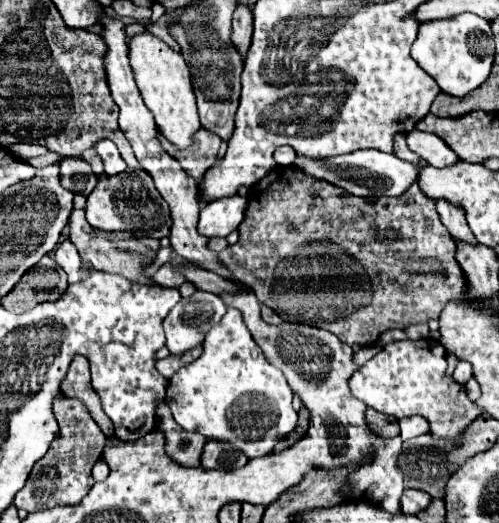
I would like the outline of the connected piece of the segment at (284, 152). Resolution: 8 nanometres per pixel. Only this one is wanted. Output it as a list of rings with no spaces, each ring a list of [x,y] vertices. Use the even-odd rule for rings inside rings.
[[[288,145],[278,147],[273,154],[276,164],[280,166],[292,165],[296,156],[294,149]]]

